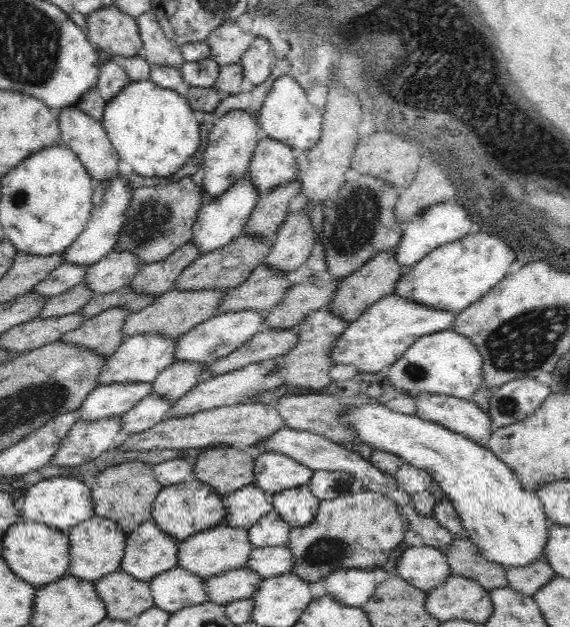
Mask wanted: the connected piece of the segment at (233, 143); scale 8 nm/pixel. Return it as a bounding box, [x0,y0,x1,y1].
[201,110,260,200]

